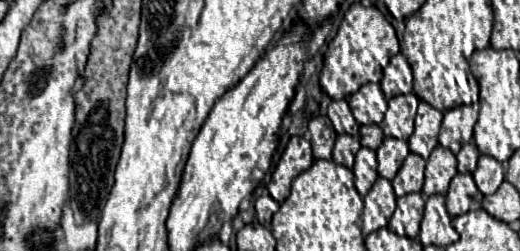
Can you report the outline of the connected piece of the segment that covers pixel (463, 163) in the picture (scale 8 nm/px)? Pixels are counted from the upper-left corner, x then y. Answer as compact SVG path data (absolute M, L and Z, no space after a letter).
M470 141L470 143L462 145L462 149L460 149L460 153L456 157L458 157L458 173L472 173L476 169L476 161L480 157L480 151Z

